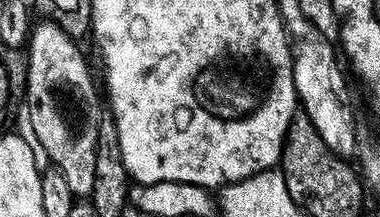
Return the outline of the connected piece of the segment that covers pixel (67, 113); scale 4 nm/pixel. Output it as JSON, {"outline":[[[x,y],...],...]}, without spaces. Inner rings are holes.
{"outline":[[[42,19],[37,23],[32,25],[27,41],[29,69],[24,101],[29,108],[32,139],[43,156],[45,151],[48,163],[67,178],[74,197],[88,198],[95,179],[95,134],[99,134],[103,100],[97,97],[81,44],[51,20]]]}

